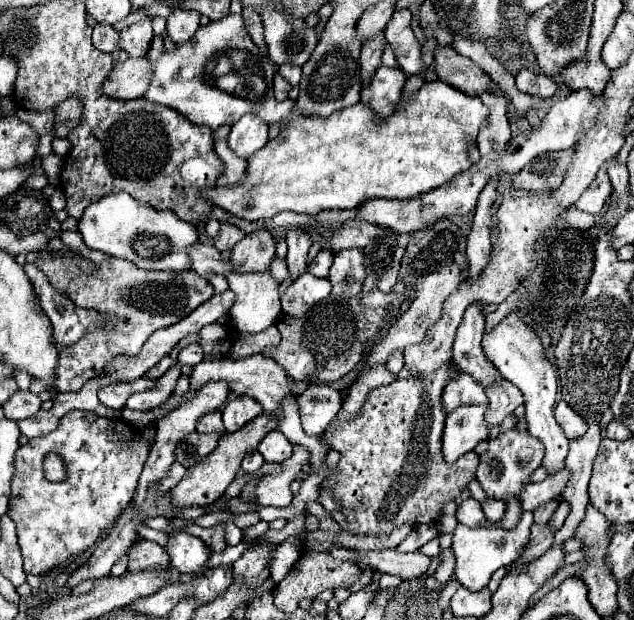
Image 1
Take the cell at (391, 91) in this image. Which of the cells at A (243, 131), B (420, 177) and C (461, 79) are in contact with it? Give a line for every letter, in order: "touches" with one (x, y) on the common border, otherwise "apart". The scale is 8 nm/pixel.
A: apart
B: touches (375, 110)
C: apart

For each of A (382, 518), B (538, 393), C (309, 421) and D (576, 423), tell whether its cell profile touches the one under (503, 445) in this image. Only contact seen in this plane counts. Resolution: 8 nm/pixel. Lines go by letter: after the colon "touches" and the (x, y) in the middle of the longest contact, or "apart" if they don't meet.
A: touches (476, 467)
B: touches (541, 443)
C: apart
D: apart

